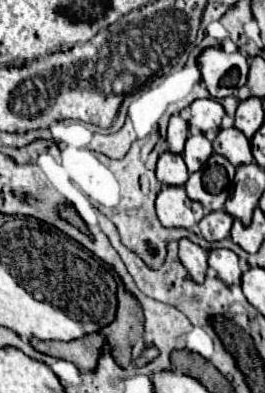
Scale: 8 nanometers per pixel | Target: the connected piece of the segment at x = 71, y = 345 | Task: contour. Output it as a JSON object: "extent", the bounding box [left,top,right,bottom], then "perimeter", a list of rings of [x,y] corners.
{"extent":[30,332,102,370],"perimeter":[[[94,332],[90,336],[70,340],[70,342],[58,342],[58,340],[30,340],[30,344],[44,354],[50,354],[54,358],[68,360],[76,364],[80,370],[94,370],[96,366],[96,354],[102,346],[102,334]]]}

